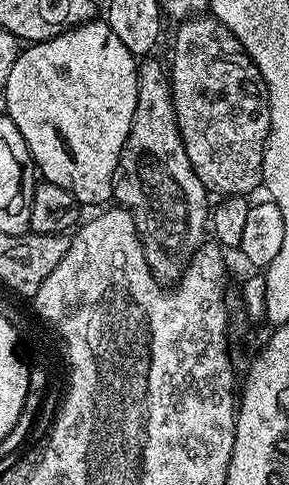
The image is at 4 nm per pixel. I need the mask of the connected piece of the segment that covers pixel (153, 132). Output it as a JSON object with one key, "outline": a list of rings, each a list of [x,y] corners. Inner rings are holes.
{"outline":[[[145,57],[136,72],[138,104],[122,148],[120,166],[114,172],[112,196],[119,209],[130,212],[153,278],[161,284],[175,284],[205,241],[210,195],[202,180],[198,180],[190,156],[186,156],[180,129],[176,127],[170,82],[154,59]]]}

